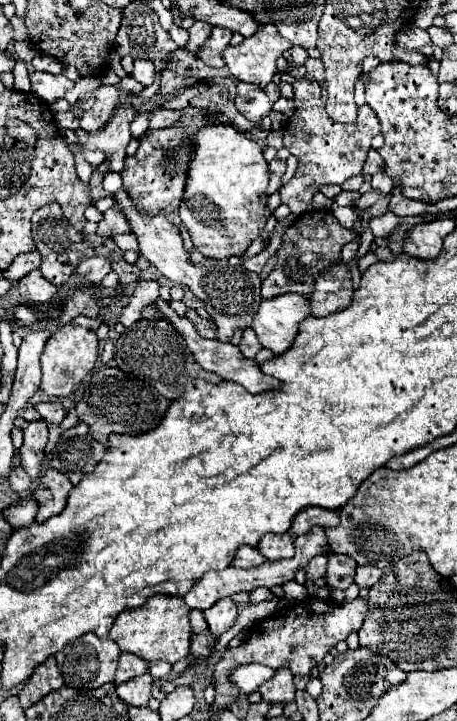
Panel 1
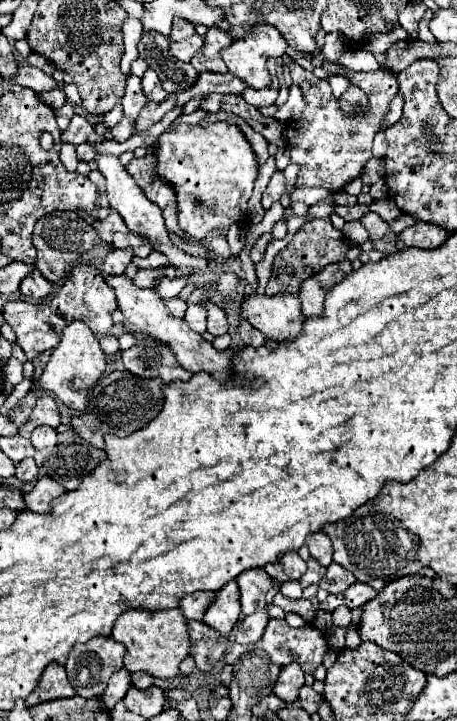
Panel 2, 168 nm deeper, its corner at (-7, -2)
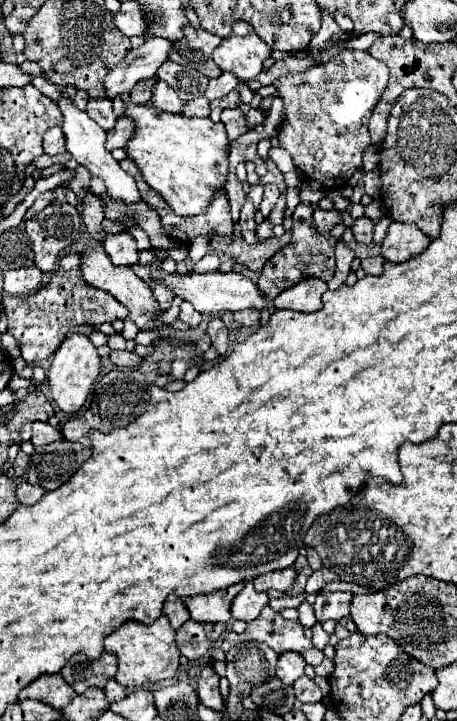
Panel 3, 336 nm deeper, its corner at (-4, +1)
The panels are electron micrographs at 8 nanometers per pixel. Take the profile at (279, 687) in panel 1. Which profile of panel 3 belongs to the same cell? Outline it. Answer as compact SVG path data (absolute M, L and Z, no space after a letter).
M284 652L278 658L278 666L276 666L276 676L282 680L284 686L292 686L300 676L304 676L304 658L296 652Z

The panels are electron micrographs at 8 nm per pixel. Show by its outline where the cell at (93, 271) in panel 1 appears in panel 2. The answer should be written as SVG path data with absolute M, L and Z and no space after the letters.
M115 249L115 251L111 251L103 261L103 273L121 275L125 271L125 267L131 263L133 255L135 255L133 249Z

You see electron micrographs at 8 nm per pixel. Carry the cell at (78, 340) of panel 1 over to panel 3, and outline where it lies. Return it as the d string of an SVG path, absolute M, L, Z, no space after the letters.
M70 334L54 352L54 360L48 370L48 384L50 384L52 400L58 404L62 412L66 412L68 416L74 416L84 406L90 386L94 384L98 374L100 374L100 356L98 356L96 346L90 342L86 334Z

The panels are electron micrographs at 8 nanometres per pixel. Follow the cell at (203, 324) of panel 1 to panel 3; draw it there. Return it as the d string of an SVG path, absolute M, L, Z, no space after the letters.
M182 302L182 306L180 306L180 320L188 328L198 328L200 322L202 322L202 314L198 314L198 310L194 310L194 306L190 306L190 302Z

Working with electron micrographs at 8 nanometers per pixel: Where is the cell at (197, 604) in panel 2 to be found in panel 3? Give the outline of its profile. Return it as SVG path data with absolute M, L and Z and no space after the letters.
M170 594L164 602L164 610L162 610L168 618L170 618L170 624L174 630L178 630L186 620L190 620L190 612L186 612L186 606L182 602L182 598Z

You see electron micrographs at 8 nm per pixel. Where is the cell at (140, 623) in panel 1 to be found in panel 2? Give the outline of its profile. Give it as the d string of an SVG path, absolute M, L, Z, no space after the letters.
M129 609L129 611L121 613L121 617L115 621L111 637L127 647L123 663L125 663L125 669L131 671L131 673L133 671L145 671L153 677L171 679L179 673L179 663L189 655L187 623L185 623L185 617L181 617L181 609L163 609L163 611L157 611L157 613L143 613L139 609Z

